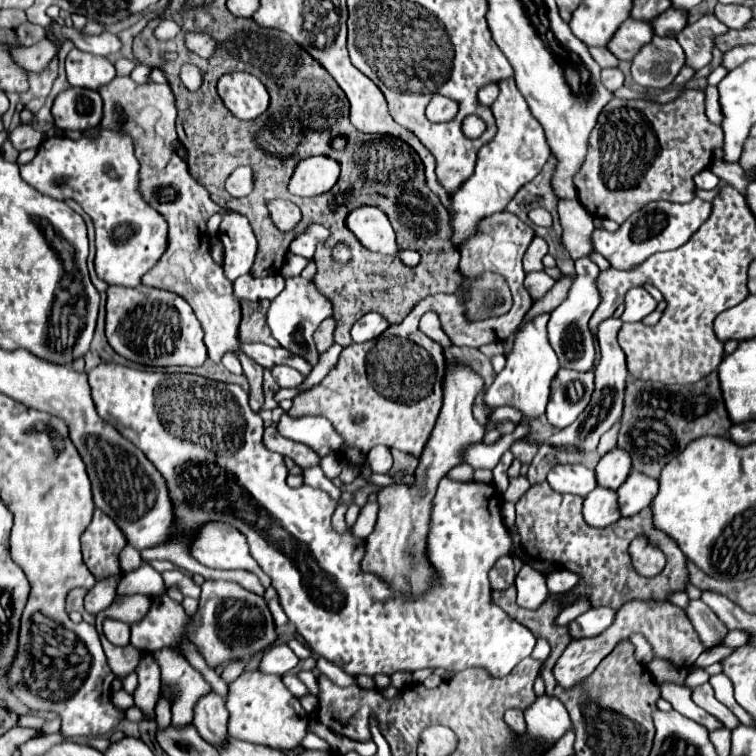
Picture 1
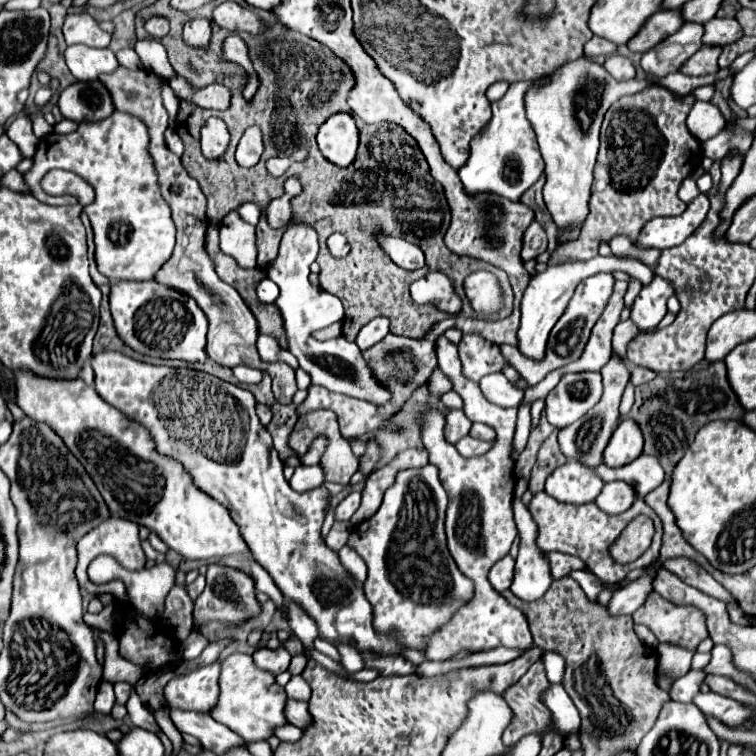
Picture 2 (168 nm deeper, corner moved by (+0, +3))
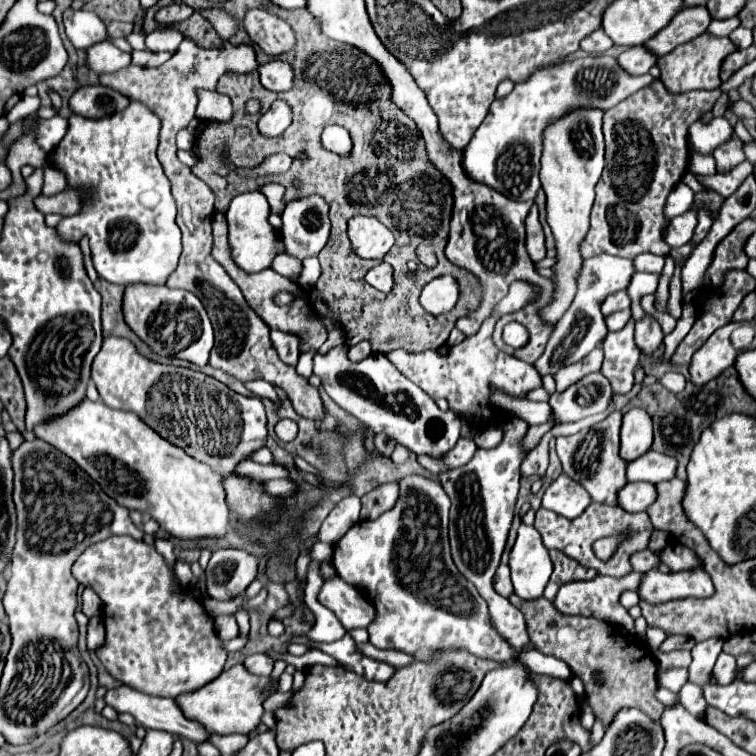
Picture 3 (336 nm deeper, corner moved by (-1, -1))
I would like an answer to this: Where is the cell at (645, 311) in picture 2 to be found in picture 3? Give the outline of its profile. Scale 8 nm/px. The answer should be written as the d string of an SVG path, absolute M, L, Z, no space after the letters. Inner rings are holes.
M644 314L644 318L640 318L636 322L636 344L642 352L656 350L658 344L662 342L662 338L664 338L662 328L654 316Z

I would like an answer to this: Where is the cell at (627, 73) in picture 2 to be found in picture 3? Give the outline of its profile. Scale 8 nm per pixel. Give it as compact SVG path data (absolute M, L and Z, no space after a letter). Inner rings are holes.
M642 46L636 48L628 48L618 56L618 64L622 70L626 70L630 76L640 76L646 74L654 64L656 64L656 56L652 56L648 50L644 50Z

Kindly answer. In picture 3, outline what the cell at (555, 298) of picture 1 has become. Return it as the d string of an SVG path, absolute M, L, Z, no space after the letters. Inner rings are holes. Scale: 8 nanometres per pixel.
M656 80L656 84L650 84L648 88L628 96L628 100L622 100L620 104L616 104L616 108L610 108L604 114L602 130L606 138L606 166L600 182L596 184L596 202L590 216L590 232L580 248L584 258L592 258L602 252L622 258L634 258L636 254L642 252L652 252L662 256L670 252L670 246L666 246L662 240L662 230L666 226L666 216L664 216L666 198L688 170L690 124L694 124L704 112L712 110L718 96L720 90L692 90L684 94L672 94L660 80Z

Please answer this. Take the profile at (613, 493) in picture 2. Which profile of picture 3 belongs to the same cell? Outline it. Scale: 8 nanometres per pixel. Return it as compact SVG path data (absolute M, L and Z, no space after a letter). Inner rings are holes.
M626 484L618 490L618 506L626 512L644 512L656 500L656 486L654 484Z

